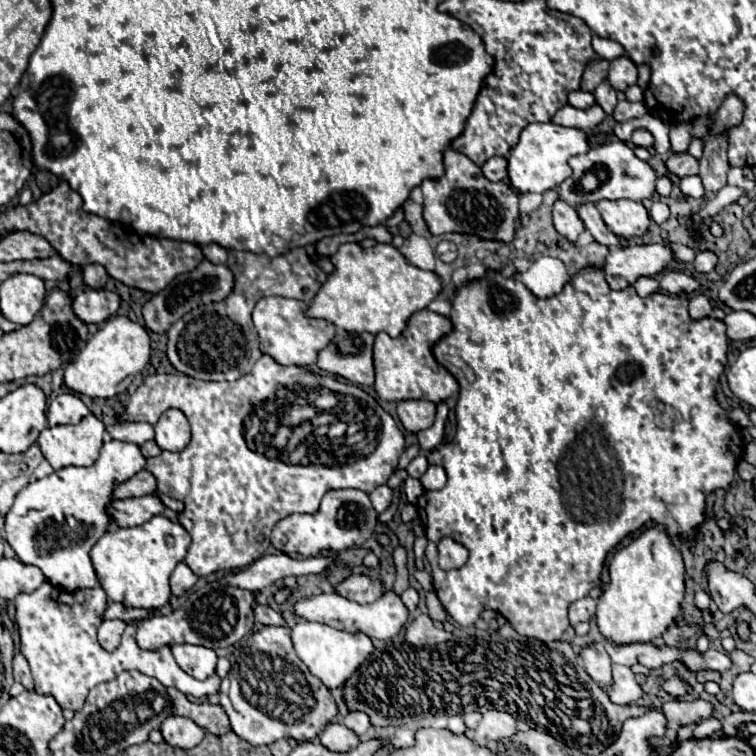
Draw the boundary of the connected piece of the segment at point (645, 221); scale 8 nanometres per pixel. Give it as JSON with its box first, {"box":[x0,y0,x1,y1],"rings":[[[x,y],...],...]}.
{"box":[596,200,650,238],"rings":[[[598,200],[596,208],[602,214],[608,230],[620,238],[636,238],[648,230],[650,216],[642,202],[634,200]]]}

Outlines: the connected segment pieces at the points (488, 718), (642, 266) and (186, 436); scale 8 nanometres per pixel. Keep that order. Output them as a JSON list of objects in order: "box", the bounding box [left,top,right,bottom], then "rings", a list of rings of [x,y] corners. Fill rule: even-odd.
[{"box":[474,710,518,746],"rings":[[[488,710],[476,728],[474,742],[480,746],[486,746],[490,740],[510,738],[516,732],[518,728],[516,728],[514,716],[510,716],[508,712],[500,712],[500,710]]]},{"box":[604,244,674,290],"rings":[[[634,244],[610,250],[604,272],[610,288],[620,290],[640,276],[656,276],[674,260],[668,244]]]},{"box":[154,408,190,452],"rings":[[[176,408],[166,410],[154,428],[156,428],[156,444],[162,450],[180,452],[190,442],[190,424],[186,416]]]}]

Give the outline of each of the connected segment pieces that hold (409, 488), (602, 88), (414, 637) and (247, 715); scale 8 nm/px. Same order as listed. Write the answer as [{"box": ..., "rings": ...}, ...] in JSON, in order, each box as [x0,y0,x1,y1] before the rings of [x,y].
[{"box":[403,476,424,505],"rings":[[[408,476],[404,481],[403,490],[408,502],[414,505],[418,501],[418,498],[422,495],[422,492],[424,492],[420,481],[410,476]]]},{"box":[594,80,616,114],"rings":[[[604,80],[604,82],[596,88],[594,96],[596,96],[596,102],[604,108],[604,112],[606,112],[606,114],[612,114],[614,106],[616,106],[616,90],[610,86],[608,80]]]},{"box":[404,614,453,646],"rings":[[[420,614],[418,618],[414,618],[406,630],[404,630],[404,640],[414,644],[414,646],[420,646],[420,644],[426,644],[426,646],[436,646],[440,642],[446,642],[453,638],[453,635],[446,630],[438,630],[430,616],[428,614]]]},{"box":[230,626,338,746],"rings":[[[262,626],[254,632],[236,656],[230,668],[230,700],[240,718],[232,718],[232,730],[256,746],[268,746],[280,738],[296,738],[298,742],[314,740],[338,714],[338,706],[330,694],[330,690],[304,666],[304,662],[296,656],[290,630],[286,626]]]}]

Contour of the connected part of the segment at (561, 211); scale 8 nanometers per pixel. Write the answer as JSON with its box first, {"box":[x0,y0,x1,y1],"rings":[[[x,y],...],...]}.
{"box":[552,200,584,242],"rings":[[[556,200],[552,206],[552,216],[554,216],[554,226],[556,230],[566,236],[568,240],[576,242],[578,234],[584,230],[584,222],[580,220],[580,216],[576,214],[576,210],[564,202],[564,200]]]}

